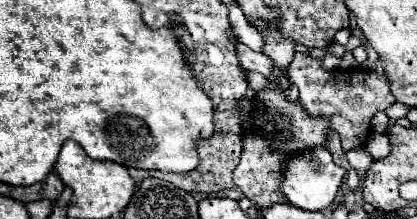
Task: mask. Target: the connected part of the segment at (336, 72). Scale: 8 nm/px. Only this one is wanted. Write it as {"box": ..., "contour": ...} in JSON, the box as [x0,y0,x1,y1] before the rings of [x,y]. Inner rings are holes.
{"box":[287,53,395,151],"contour":[[[295,53],[289,69],[287,69],[291,81],[299,89],[299,103],[307,113],[315,119],[327,119],[331,123],[331,129],[335,129],[341,137],[343,151],[359,149],[367,141],[371,133],[371,117],[377,111],[385,111],[389,105],[395,103],[395,97],[389,91],[389,83],[385,77],[379,77],[375,71],[367,69],[333,69],[325,71],[321,61],[311,59],[309,55]]]}

